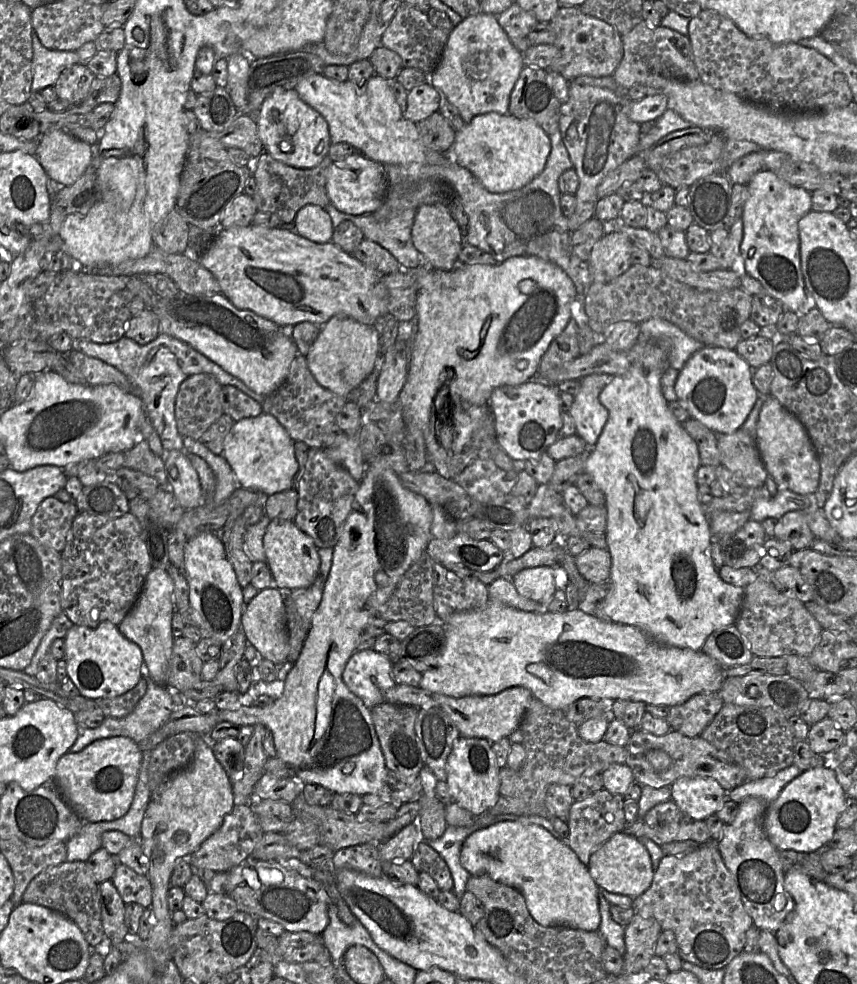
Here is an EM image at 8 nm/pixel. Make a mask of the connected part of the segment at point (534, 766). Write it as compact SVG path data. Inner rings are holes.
M533 699L519 730L526 751L525 761L517 770L504 767L500 770L500 796L518 798L529 806L544 806L546 790L551 784L572 786L581 778L601 775L611 764L625 764L627 747L605 741L589 743L578 733L578 726L570 722L563 710L552 709Z

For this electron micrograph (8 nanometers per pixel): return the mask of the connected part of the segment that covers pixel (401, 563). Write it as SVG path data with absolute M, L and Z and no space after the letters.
M379 461L367 462L364 475L360 480L359 488L354 497L351 512L344 523L342 534L337 544L333 547L334 551L332 565L323 589L321 602L313 615L311 626L307 632L301 653L285 680L282 695L279 699L275 700L271 706L266 708L241 706L236 709L219 710L217 711L217 724L221 722L230 722L236 726L254 726L256 724L264 725L273 736L274 745L277 752L276 756L292 767L295 774L295 779L301 785L318 784L337 794L352 793L360 796L365 794L374 794L381 797L384 802L391 803L391 786L386 782L388 769L385 764L385 758L371 717L371 709L364 704L362 699L348 689L347 685L343 681L342 674L349 658L355 651L357 651L356 647L362 632L365 630L366 624L370 619L377 617L380 608L387 601L392 591L398 585L403 574L425 552L427 544L432 538L432 521L433 508L425 497L404 487L398 474L385 464L382 464Z

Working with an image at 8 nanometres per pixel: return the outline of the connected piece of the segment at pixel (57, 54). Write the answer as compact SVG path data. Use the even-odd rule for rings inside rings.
M32 29L32 92L39 93L53 86L61 72L79 63L76 51L59 51L45 48Z

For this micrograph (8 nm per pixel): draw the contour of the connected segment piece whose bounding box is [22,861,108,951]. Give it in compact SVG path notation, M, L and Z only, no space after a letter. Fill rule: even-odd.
M64 862L45 869L33 878L23 893L22 903L40 905L64 915L79 927L92 950L96 948L99 951L104 949L108 938L101 921L101 897L98 885L85 862Z

